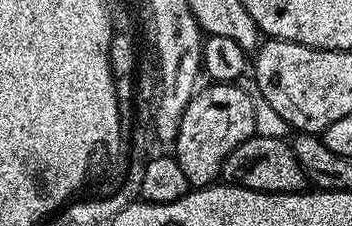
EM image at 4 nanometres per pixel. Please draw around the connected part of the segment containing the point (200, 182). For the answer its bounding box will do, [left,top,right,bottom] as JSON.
[174,82,256,189]

